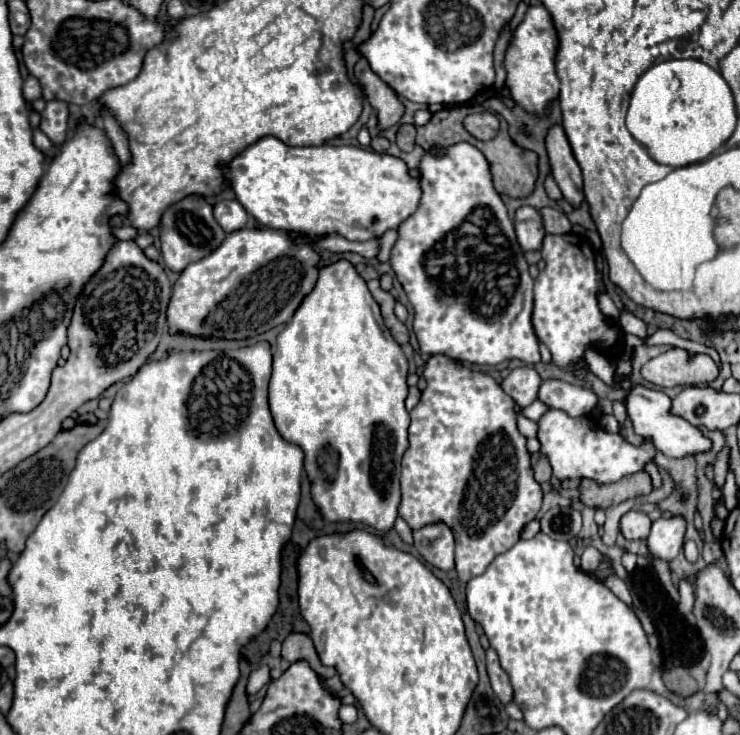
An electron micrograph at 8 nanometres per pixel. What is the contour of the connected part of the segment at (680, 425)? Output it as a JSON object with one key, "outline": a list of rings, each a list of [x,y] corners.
{"outline":[[[633,385],[627,389],[625,409],[633,423],[635,433],[641,437],[649,437],[657,447],[657,451],[661,451],[667,457],[687,457],[687,455],[707,451],[711,447],[711,441],[705,439],[697,427],[693,427],[683,417],[671,411],[671,397],[665,395],[663,391],[649,389],[645,385]]]}

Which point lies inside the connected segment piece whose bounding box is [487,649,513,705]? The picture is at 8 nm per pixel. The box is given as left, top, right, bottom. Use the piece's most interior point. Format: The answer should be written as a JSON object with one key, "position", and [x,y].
{"position":[499,681]}

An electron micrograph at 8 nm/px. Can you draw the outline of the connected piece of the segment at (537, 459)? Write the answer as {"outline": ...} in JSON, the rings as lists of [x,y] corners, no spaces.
{"outline":[[[541,453],[531,455],[531,467],[533,467],[533,473],[535,473],[535,481],[537,483],[551,481],[551,467],[549,467],[547,459]]]}

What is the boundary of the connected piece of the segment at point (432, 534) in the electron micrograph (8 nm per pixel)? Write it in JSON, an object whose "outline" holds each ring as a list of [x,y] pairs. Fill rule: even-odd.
{"outline":[[[429,523],[427,527],[421,527],[419,531],[413,531],[415,547],[423,555],[423,559],[443,571],[449,571],[455,567],[453,563],[453,547],[455,539],[451,535],[451,529],[445,523]]]}

